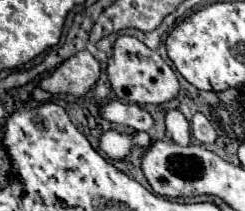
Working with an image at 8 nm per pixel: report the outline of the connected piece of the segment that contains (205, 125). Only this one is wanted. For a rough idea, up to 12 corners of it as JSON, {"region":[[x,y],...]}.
{"region":[[201,112],[191,118],[191,132],[198,141],[211,144],[215,126]]}

